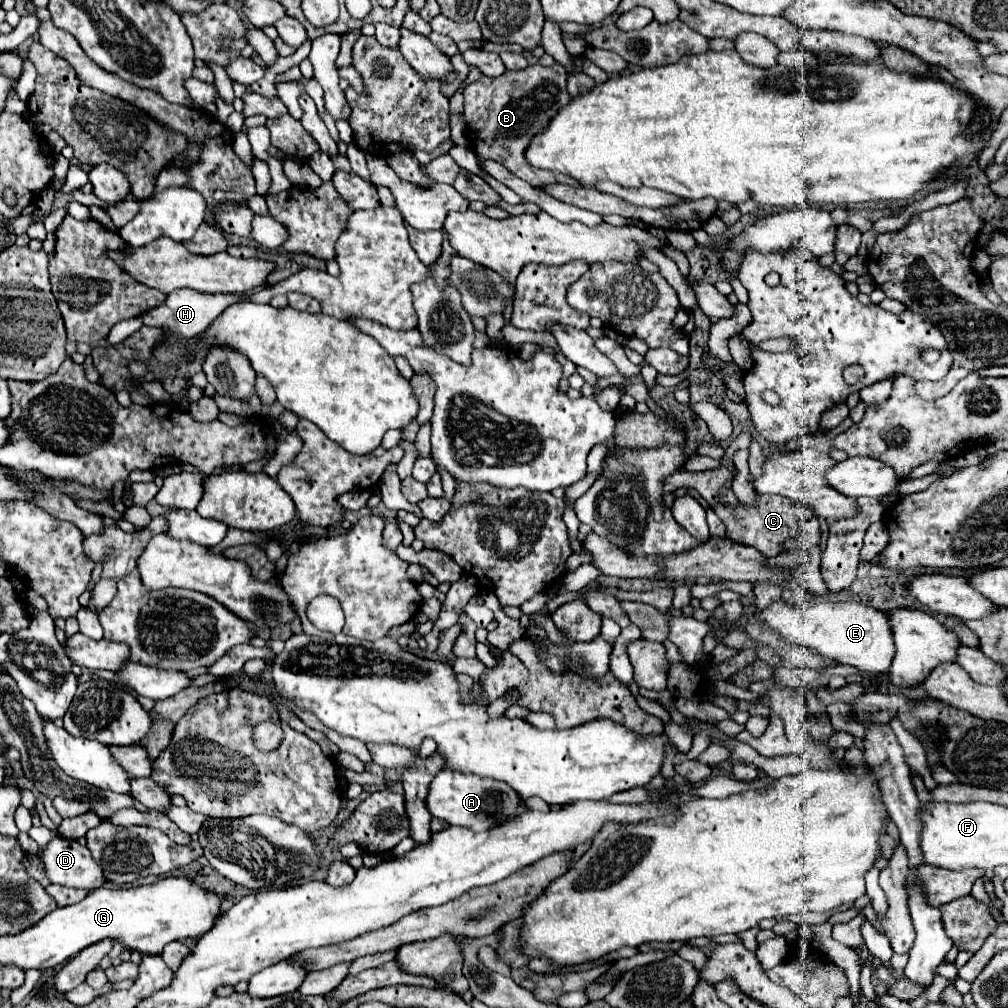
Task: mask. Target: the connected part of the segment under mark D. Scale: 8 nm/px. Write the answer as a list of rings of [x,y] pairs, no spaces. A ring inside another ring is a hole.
[[[53,838],[41,856],[45,864],[47,878],[53,884],[95,890],[101,888],[107,880],[103,876],[101,866],[93,862],[87,846],[81,846],[77,840]]]

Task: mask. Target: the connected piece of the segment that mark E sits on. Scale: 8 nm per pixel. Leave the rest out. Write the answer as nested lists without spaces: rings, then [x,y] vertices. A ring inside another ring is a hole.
[[[815,598],[801,608],[793,608],[779,600],[773,602],[761,614],[761,618],[771,630],[779,632],[783,638],[811,646],[811,650],[819,652],[827,660],[855,666],[861,672],[881,672],[881,674],[889,672],[895,654],[889,614],[875,610],[873,606],[861,602],[829,602],[825,598]]]

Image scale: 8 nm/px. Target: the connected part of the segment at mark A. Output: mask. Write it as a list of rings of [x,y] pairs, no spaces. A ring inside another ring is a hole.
[[[443,768],[429,786],[427,808],[433,816],[445,820],[447,824],[481,832],[481,830],[491,830],[493,826],[501,826],[509,822],[509,818],[517,818],[521,808],[521,798],[505,782],[497,782],[493,778],[481,778],[477,774],[461,774],[457,770]]]

